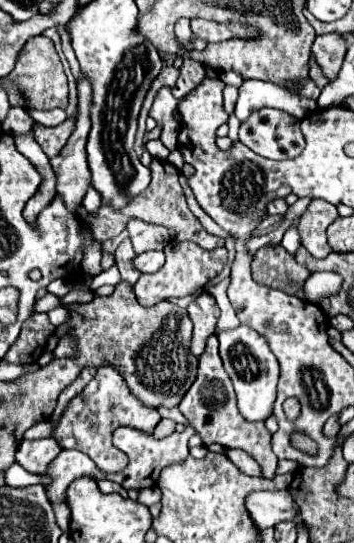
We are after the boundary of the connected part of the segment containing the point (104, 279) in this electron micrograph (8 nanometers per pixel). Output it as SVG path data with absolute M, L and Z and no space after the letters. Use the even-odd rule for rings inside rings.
M111 267L111 269L103 271L103 273L99 273L97 277L93 277L93 281L91 281L91 291L93 291L93 289L99 289L101 285L117 285L117 283L121 283L121 275L119 275L117 267Z

